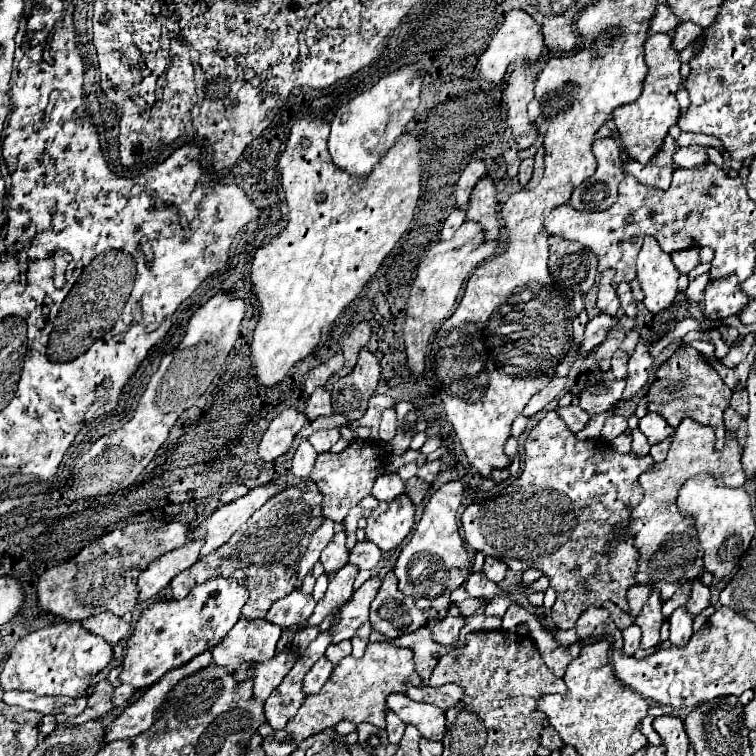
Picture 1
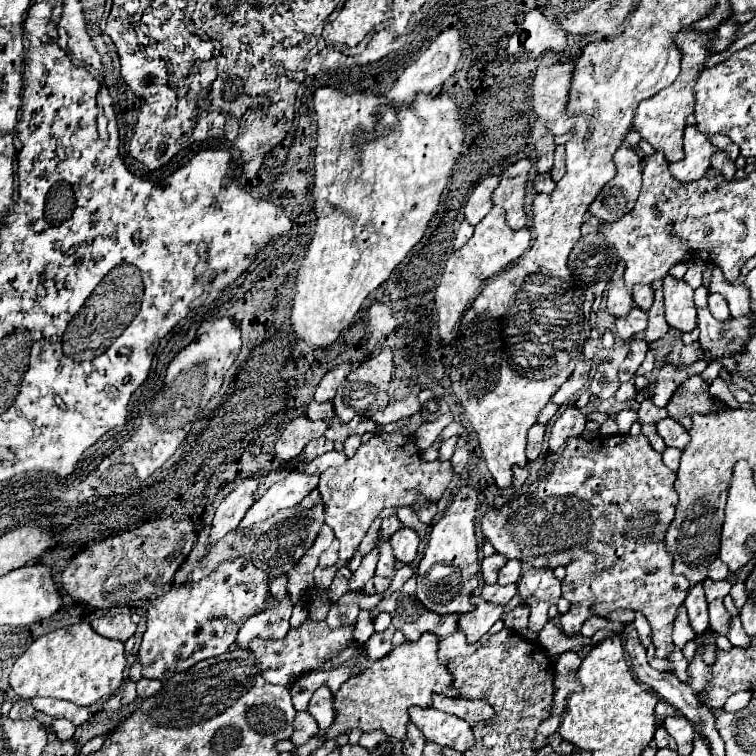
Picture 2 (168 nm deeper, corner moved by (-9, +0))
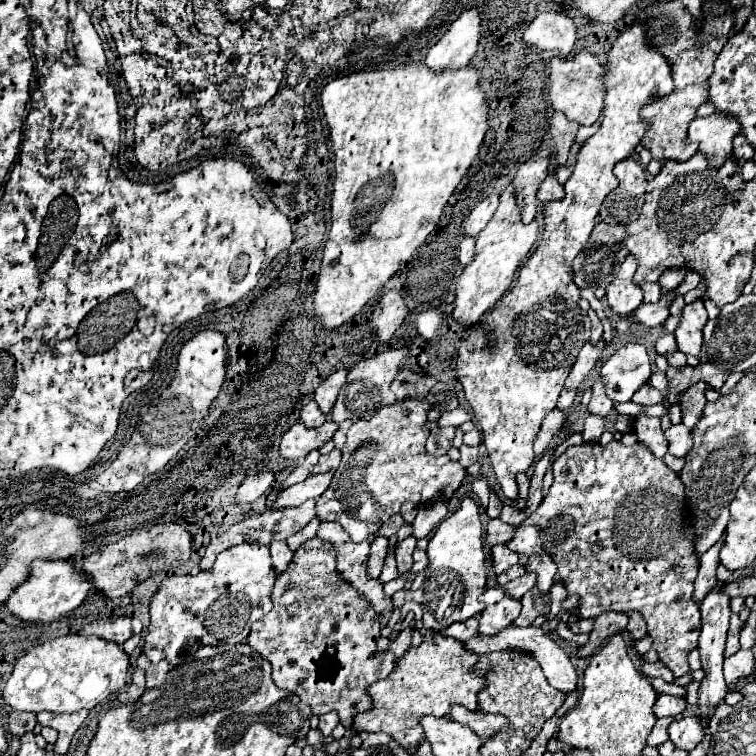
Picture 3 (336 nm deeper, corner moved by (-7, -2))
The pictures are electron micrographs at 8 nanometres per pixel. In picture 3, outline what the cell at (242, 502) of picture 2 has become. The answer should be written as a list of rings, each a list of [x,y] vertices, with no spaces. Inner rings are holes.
[[[261,472],[257,476],[249,476],[241,482],[237,494],[235,494],[235,502],[239,506],[243,504],[249,504],[249,502],[255,502],[259,496],[265,494],[265,490],[271,486],[273,482],[273,474],[271,472]]]

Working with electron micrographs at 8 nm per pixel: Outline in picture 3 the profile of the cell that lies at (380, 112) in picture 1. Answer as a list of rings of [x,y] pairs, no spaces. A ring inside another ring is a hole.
[[[475,10],[463,12],[445,32],[445,36],[421,60],[429,70],[457,70],[467,66],[477,52],[481,18]]]

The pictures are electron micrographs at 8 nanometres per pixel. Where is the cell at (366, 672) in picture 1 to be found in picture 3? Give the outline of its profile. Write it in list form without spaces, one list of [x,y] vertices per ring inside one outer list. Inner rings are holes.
[[[427,630],[417,648],[409,648],[395,660],[395,668],[385,680],[367,688],[367,694],[373,698],[373,708],[353,718],[353,730],[357,734],[385,732],[399,746],[415,748],[423,738],[423,728],[419,726],[421,716],[445,716],[451,704],[461,704],[469,710],[477,708],[477,692],[485,686],[485,678],[483,672],[471,672],[475,662],[477,656],[467,654],[461,642]]]

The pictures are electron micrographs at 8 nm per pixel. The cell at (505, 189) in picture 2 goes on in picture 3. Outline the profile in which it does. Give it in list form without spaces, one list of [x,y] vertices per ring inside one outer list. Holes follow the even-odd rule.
[[[539,150],[533,158],[529,158],[525,164],[519,166],[513,186],[515,186],[515,200],[521,210],[521,222],[529,224],[535,218],[537,212],[537,188],[545,180],[549,172],[549,158],[551,150]]]

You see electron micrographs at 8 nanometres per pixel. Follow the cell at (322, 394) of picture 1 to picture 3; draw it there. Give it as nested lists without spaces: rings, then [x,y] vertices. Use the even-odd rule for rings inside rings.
[[[313,400],[303,406],[303,410],[301,410],[301,422],[303,422],[305,426],[309,426],[309,428],[319,428],[325,420],[327,420],[327,414],[323,414]]]

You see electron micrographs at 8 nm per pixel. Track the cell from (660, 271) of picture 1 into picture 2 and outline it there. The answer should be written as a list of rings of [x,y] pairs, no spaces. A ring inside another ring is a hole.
[[[665,276],[665,318],[667,324],[681,332],[697,328],[697,308],[693,302],[693,288],[683,280]]]

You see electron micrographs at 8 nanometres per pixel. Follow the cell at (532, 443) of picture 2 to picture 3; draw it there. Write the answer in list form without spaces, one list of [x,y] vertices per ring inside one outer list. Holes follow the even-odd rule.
[[[551,410],[551,414],[547,414],[543,418],[543,424],[541,424],[541,430],[537,434],[537,440],[535,440],[535,456],[543,456],[543,452],[549,448],[553,436],[557,436],[557,432],[561,430],[561,424],[567,420],[567,416],[559,410]]]

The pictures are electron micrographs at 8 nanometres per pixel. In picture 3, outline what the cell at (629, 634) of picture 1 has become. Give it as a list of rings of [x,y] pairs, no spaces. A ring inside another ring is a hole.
[[[629,612],[629,624],[627,624],[627,630],[631,632],[631,636],[635,640],[641,640],[645,634],[647,634],[647,626],[645,626],[645,620],[639,612]]]

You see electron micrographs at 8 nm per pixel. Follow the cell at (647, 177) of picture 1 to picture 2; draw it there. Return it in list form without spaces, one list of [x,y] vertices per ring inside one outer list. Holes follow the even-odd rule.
[[[697,126],[685,128],[685,158],[671,164],[671,172],[679,182],[691,182],[701,178],[711,166],[711,156],[719,152],[709,140],[709,134],[703,134]]]

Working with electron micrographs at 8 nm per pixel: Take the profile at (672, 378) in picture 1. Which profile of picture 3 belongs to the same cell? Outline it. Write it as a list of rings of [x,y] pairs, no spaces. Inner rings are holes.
[[[697,382],[693,384],[691,388],[687,388],[683,392],[683,398],[681,398],[681,412],[683,412],[683,424],[691,430],[693,428],[693,422],[699,420],[699,414],[705,406],[705,386],[703,382]]]

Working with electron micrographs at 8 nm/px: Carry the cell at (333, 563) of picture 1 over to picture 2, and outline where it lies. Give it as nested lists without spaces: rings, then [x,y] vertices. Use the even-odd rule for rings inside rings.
[[[383,432],[361,444],[353,458],[339,468],[329,468],[321,474],[319,492],[325,504],[325,524],[331,526],[341,542],[339,558],[349,560],[365,538],[373,520],[389,506],[411,506],[417,500],[439,502],[453,478],[451,460],[427,462],[421,458],[413,436],[401,432]]]

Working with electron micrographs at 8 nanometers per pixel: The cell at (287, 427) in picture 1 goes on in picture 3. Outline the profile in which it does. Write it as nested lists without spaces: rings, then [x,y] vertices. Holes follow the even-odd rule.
[[[327,420],[319,428],[307,428],[303,422],[291,426],[279,444],[279,454],[287,460],[301,462],[311,450],[319,450],[327,440],[331,440],[333,432],[337,430],[337,424]]]

